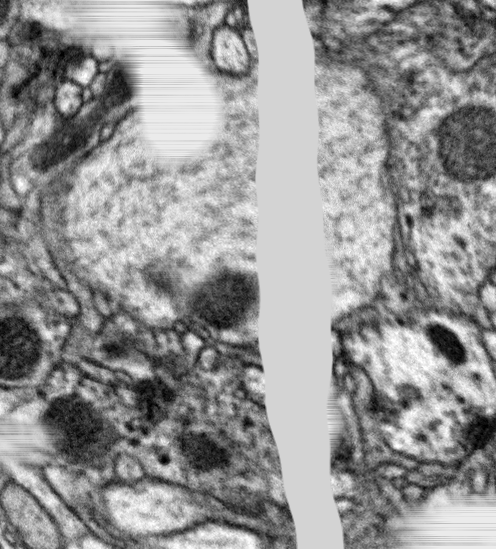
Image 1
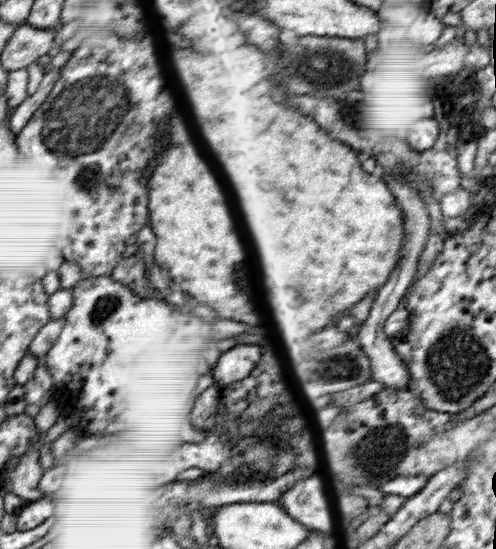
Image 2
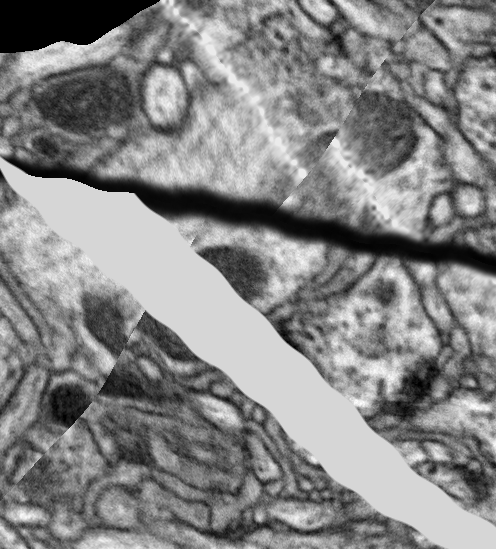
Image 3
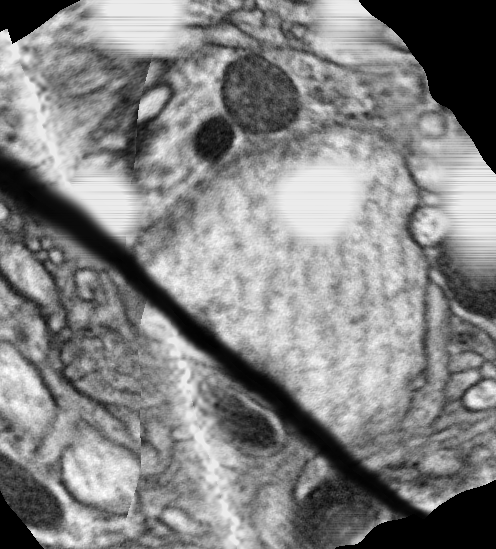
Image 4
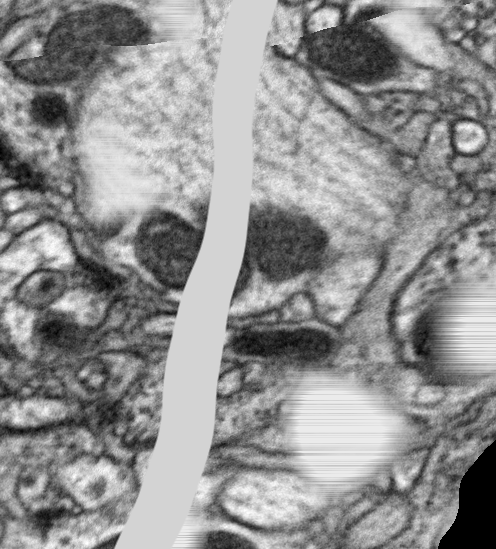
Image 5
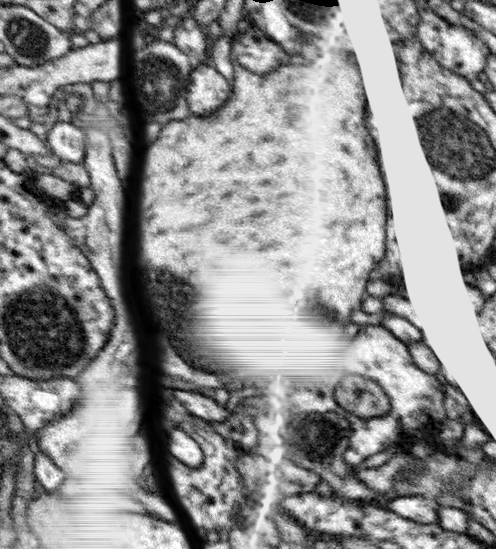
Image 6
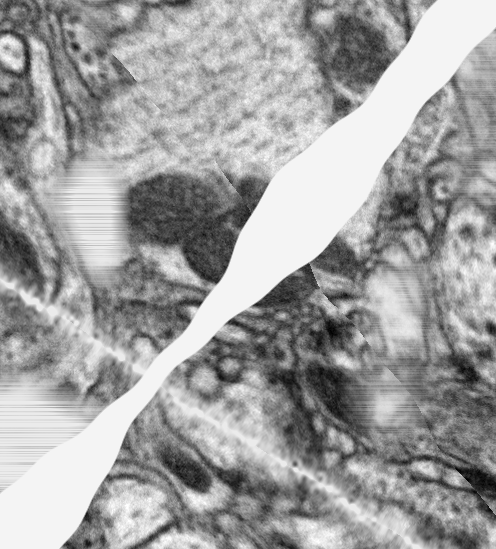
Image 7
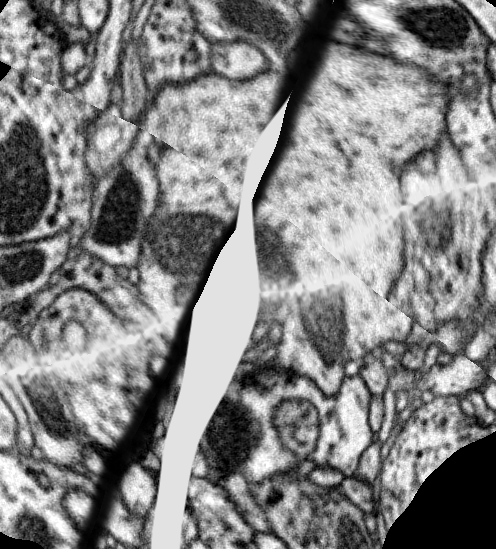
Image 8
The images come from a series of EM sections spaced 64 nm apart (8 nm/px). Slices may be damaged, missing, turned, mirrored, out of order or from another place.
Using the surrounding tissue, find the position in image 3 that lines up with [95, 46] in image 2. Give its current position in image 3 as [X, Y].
[332, 102]

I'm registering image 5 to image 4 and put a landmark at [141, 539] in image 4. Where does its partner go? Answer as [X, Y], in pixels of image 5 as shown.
[331, 503]

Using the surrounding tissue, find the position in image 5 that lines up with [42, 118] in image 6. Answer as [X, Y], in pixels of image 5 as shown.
[494, 121]

